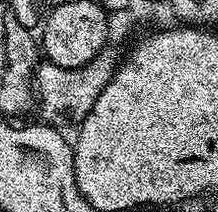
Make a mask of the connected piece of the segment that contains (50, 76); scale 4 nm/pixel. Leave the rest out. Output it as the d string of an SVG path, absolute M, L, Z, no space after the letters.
M106 47L92 61L89 61L85 65L75 66L73 69L65 69L63 66L53 65L46 61L40 62L36 66L33 75L33 85L37 98L37 111L39 107L40 118L45 123L49 125L63 125L63 122L71 121L73 125L77 125L92 112L93 105L97 103L97 98L99 98L100 93L104 91L105 86L108 85L114 75L117 59L114 59L111 50L112 48Z

